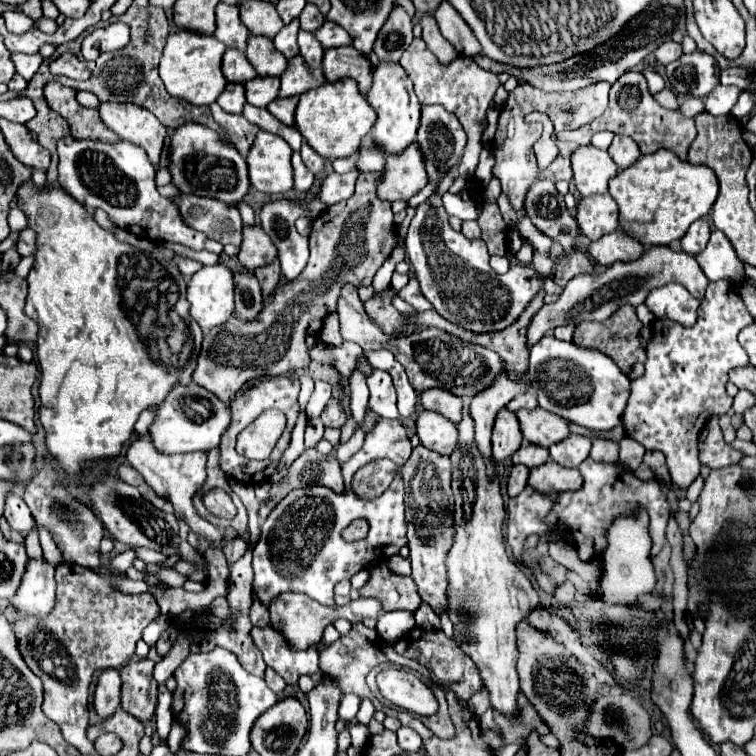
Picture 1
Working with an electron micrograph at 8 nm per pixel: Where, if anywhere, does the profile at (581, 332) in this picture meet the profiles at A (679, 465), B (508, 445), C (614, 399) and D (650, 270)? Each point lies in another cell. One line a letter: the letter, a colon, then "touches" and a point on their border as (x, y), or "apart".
A: touches (645, 353)
B: apart
C: touches (603, 353)
D: touches (608, 317)

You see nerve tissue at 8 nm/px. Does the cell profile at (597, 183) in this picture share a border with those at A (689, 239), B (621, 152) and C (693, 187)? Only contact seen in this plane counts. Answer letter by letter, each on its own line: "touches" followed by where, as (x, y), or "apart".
A: apart
B: touches (613, 159)
C: touches (609, 180)

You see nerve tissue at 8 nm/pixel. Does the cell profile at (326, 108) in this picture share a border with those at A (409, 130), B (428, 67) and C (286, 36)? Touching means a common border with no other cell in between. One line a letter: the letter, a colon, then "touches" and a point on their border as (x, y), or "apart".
A: touches (374, 110)
B: apart
C: apart

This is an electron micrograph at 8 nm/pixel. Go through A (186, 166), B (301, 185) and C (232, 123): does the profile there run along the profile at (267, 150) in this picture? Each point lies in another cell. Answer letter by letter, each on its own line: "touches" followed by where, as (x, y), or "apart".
A: touches (248, 171)
B: touches (292, 171)
C: touches (252, 143)

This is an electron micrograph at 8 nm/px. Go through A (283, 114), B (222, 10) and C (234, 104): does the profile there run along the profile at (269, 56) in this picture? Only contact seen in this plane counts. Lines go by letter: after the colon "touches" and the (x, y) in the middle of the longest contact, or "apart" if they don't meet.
A: apart
B: touches (246, 42)
C: apart

